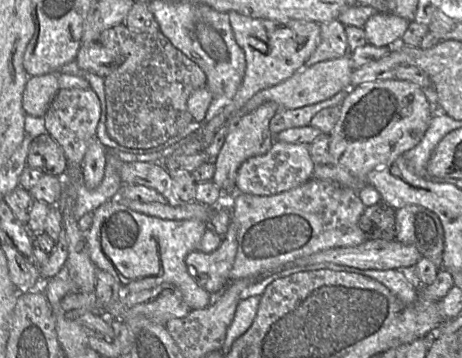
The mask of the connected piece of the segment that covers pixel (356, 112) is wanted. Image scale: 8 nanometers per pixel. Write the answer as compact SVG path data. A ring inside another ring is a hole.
M398 79L351 87L339 108L339 118L329 134L331 164L346 169L360 180L414 148L423 138L434 113L426 90Z

